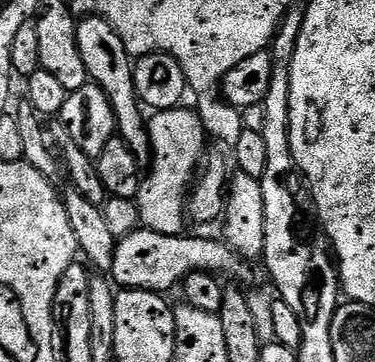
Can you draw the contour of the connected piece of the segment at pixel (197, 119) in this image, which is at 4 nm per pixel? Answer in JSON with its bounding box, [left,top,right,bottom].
[135,109,207,236]

